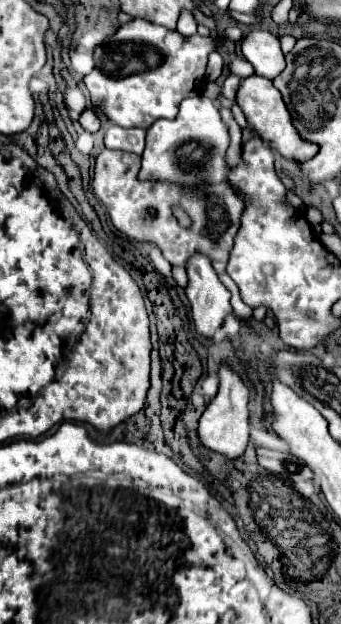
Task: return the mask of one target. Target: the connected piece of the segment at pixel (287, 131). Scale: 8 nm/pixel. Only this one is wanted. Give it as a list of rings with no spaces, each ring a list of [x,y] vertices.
[[[251,75],[247,79],[243,79],[241,87],[239,87],[239,93],[237,93],[237,103],[239,107],[243,109],[245,117],[247,117],[247,123],[253,127],[253,131],[271,145],[273,151],[281,153],[285,159],[289,161],[299,161],[299,163],[305,163],[309,161],[311,157],[317,155],[319,151],[319,145],[317,143],[311,143],[307,139],[303,139],[297,129],[293,127],[293,121],[291,121],[291,115],[287,111],[287,107],[283,105],[283,99],[281,99],[281,93],[279,89],[275,89],[275,85],[265,79],[265,77],[259,77],[259,75]]]

